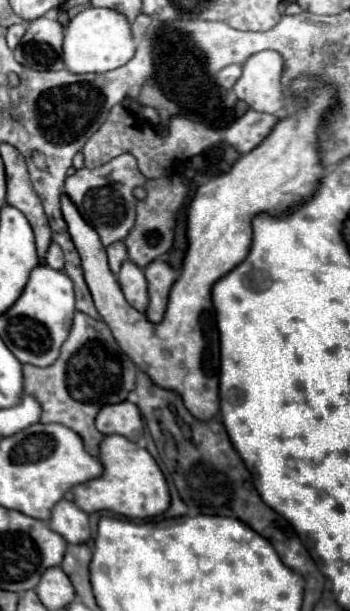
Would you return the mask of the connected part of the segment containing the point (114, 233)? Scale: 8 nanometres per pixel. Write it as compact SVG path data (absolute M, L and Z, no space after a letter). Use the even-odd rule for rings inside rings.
M121 154L113 158L109 164L101 166L99 170L81 168L73 176L65 180L65 194L71 202L79 208L83 218L97 230L101 244L109 246L117 240L123 240L135 222L135 204L133 188L143 186L145 176L137 168L137 160L131 154Z

